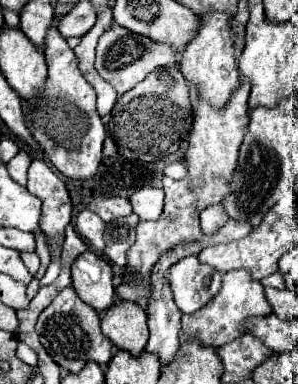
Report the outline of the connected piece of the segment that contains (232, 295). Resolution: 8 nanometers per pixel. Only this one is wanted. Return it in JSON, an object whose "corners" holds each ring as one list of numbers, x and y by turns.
{"corners":[[235,269,223,275,223,285,219,293,207,305,203,305,191,315,181,317,181,325,183,325,181,341,195,337,203,345,220,347,245,333,245,319,253,315,269,315,269,313,271,313,271,305,265,299,263,285,251,279,245,269]]}

